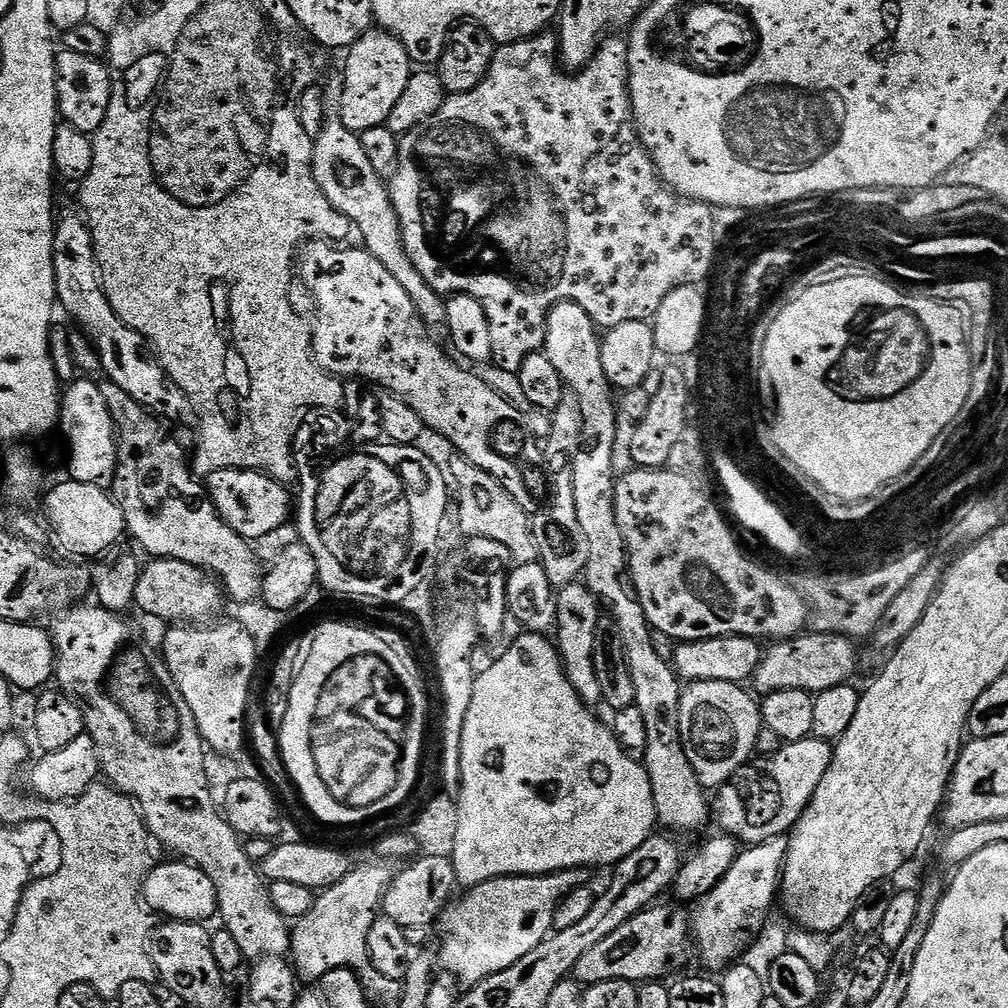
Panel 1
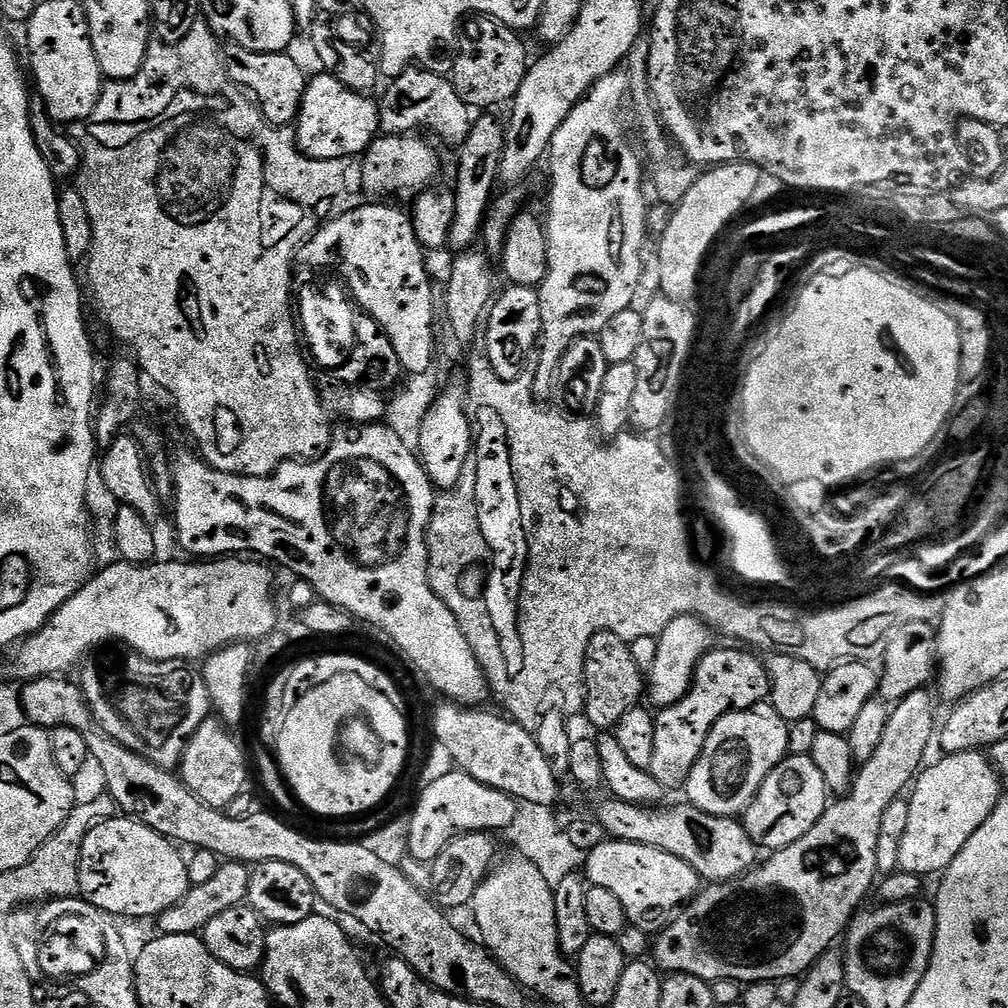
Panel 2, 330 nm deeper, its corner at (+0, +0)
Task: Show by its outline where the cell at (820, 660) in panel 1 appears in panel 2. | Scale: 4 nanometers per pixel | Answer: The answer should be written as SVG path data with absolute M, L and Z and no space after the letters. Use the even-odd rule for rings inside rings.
M733 646L713 647L698 662L689 692L674 705L655 713L654 762L650 771L664 789L683 789L687 785L690 770L694 770L694 762L702 754L710 730L727 712L741 712L769 699L765 661L748 652L751 651Z

